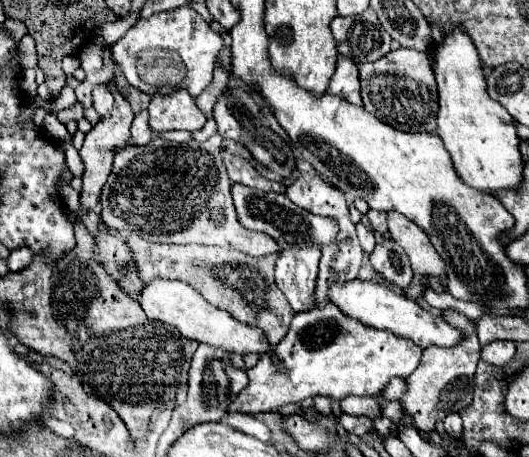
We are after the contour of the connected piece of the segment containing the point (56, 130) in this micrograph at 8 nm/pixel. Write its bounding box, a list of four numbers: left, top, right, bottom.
[43,114,73,140]

